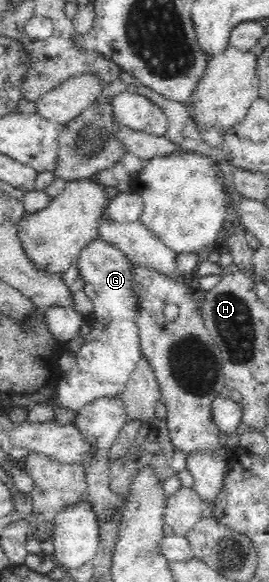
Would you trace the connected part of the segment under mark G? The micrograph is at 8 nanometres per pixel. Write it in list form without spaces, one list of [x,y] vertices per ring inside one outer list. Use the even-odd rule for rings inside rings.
[[[99,237],[87,245],[78,257],[87,281],[84,291],[94,304],[93,321],[90,322],[92,330],[76,353],[73,369],[65,372],[57,385],[61,404],[74,410],[81,410],[101,397],[119,396],[123,391],[142,356],[140,320],[144,311],[136,264],[123,250]]]

